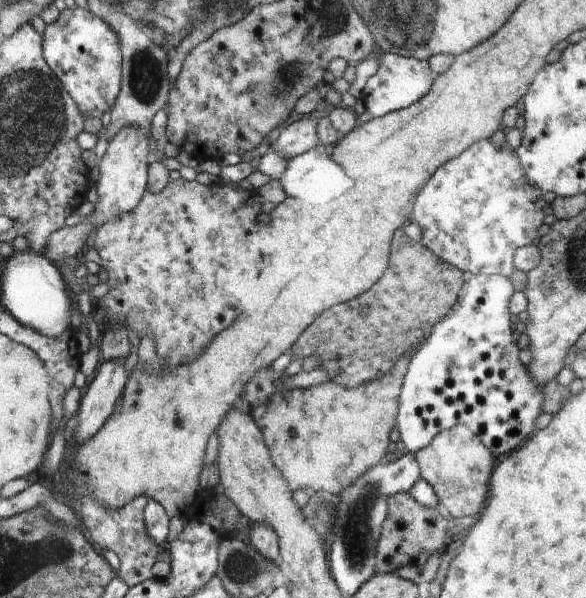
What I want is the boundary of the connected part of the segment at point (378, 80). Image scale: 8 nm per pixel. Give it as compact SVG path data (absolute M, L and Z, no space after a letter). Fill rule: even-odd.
M394 53L377 55L378 70L368 78L359 95L365 110L372 118L384 116L389 112L406 108L428 94L434 80L429 60L418 60L414 57L403 57Z

